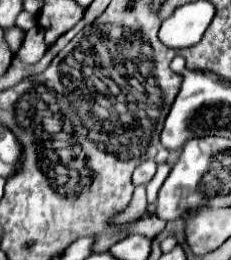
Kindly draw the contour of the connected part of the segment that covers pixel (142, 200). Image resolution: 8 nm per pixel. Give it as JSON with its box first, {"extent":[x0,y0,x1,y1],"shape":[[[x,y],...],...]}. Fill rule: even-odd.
{"extent":[115,186,147,224],"shape":[[[137,186],[137,188],[135,188],[135,194],[133,194],[133,200],[131,200],[131,204],[129,204],[129,208],[127,208],[123,214],[119,214],[119,216],[115,218],[115,222],[117,222],[117,224],[131,222],[131,220],[139,218],[139,216],[145,212],[145,208],[147,208],[145,186]]]}

